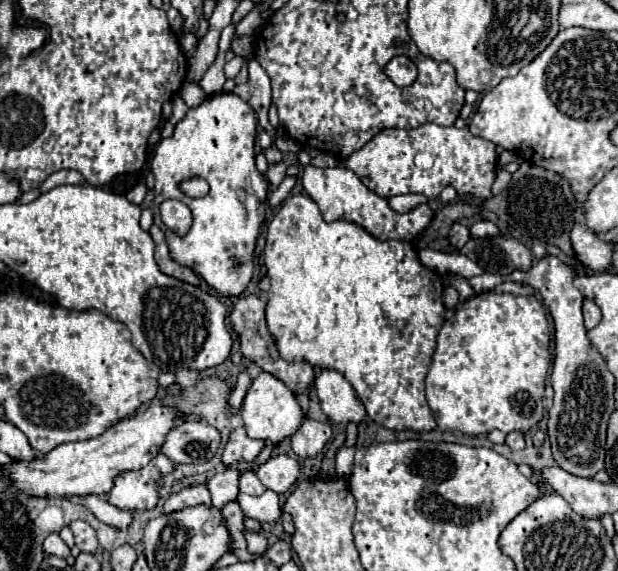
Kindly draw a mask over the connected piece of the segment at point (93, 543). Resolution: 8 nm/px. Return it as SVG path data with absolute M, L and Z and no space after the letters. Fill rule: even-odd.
M72 521L70 529L74 533L74 541L76 547L82 553L96 553L98 551L98 539L96 539L96 531L86 523L86 521Z

